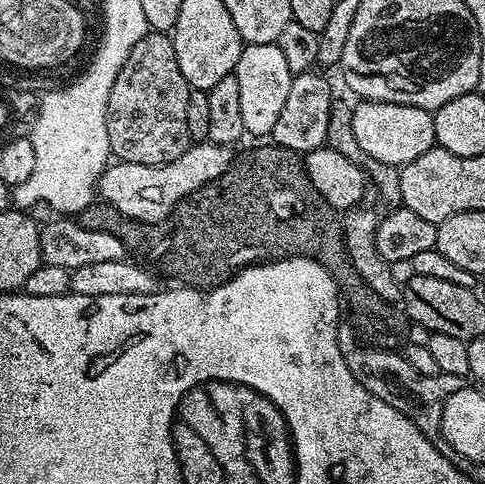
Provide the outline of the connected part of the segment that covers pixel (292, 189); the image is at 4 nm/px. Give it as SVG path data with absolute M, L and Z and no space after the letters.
M274 143L256 145L259 145L256 149L251 149L240 157L238 154L225 171L225 175L217 175L213 183L205 183L205 187L193 191L184 201L177 203L177 207L165 221L132 221L131 218L121 215L117 207L102 199L96 199L77 214L78 223L89 231L109 231L109 235L117 235L117 239L121 239L121 243L129 251L134 250L136 245L140 253L138 256L144 262L152 261L147 263L153 266L154 272L160 278L176 277L179 280L176 282L193 289L214 289L239 270L264 261L274 261L281 257L313 259L321 263L325 271L331 273L346 308L348 305L363 320L363 329L368 337L366 340L376 349L398 350L408 340L409 322L392 302L373 295L369 283L365 283L361 275L357 275L350 259L347 258L340 214L319 194L317 187L313 187L304 158Z

